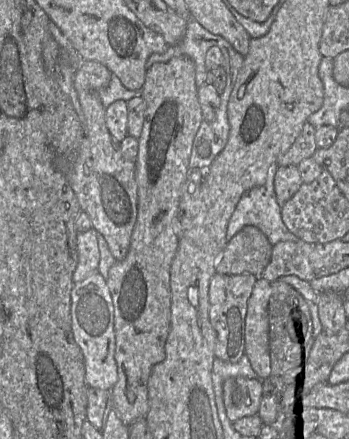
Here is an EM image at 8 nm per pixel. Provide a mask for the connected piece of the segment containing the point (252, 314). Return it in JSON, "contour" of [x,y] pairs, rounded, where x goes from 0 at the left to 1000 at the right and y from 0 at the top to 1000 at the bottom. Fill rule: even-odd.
{"contour":[[[739,629],[711,681],[702,724],[699,804],[725,845],[754,863],[777,854],[768,722],[777,670],[777,645]]]}

